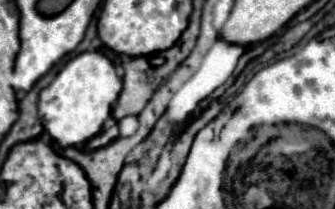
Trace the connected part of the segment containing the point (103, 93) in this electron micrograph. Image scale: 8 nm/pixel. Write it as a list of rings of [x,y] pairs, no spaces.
[[[82,52],[60,70],[50,86],[40,92],[40,122],[62,148],[82,144],[100,132],[104,120],[112,112],[120,90],[122,80],[116,76],[112,62],[100,52]]]

